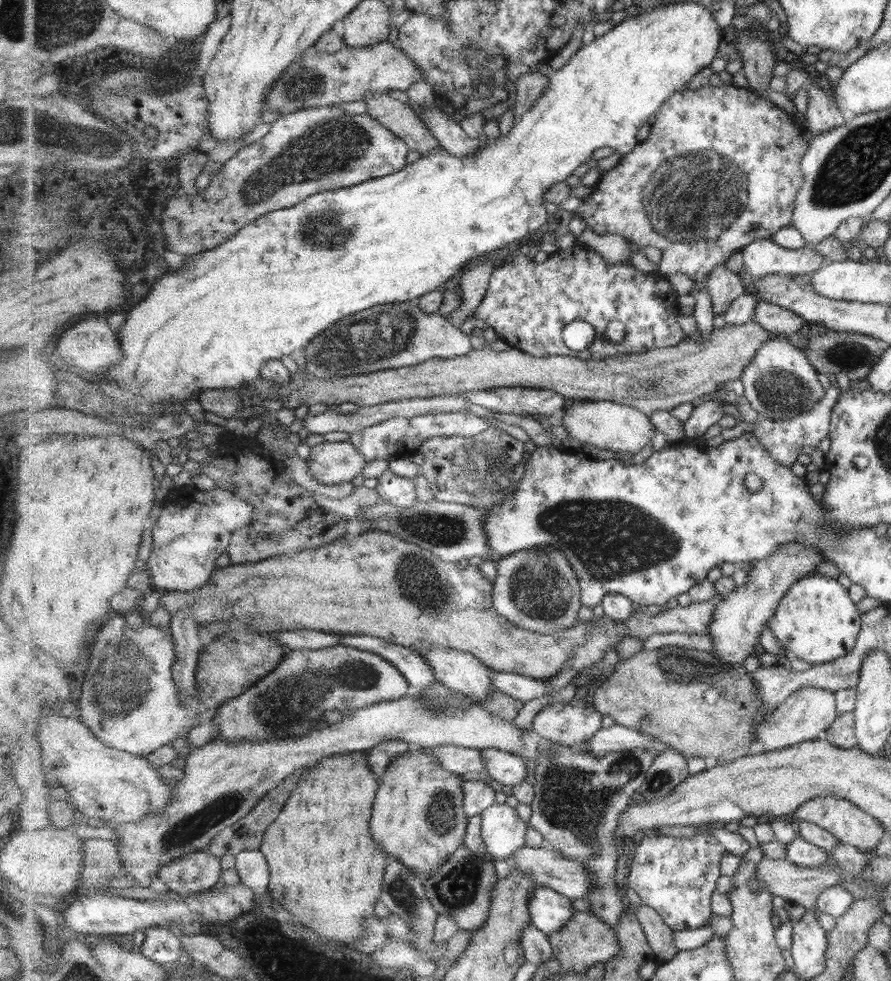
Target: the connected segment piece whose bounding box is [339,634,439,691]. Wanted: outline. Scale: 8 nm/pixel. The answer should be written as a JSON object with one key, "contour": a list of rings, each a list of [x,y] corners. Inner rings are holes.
{"contour":[[[344,634],[340,635],[340,642],[344,646],[362,649],[363,651],[377,654],[390,661],[399,671],[406,676],[408,683],[414,691],[428,689],[435,684],[436,674],[429,661],[419,651],[393,644],[383,640],[383,637]]]}

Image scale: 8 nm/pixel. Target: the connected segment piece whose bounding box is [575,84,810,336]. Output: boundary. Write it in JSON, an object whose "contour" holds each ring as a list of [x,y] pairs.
{"contour":[[[731,84],[705,86],[695,90],[685,89],[678,94],[672,95],[663,104],[661,110],[656,114],[656,121],[652,125],[649,138],[641,141],[631,152],[622,155],[616,167],[603,172],[595,190],[583,200],[583,204],[575,210],[575,213],[577,216],[582,217],[597,234],[620,234],[623,238],[635,244],[639,250],[642,250],[645,246],[655,246],[660,249],[662,252],[658,270],[660,274],[668,276],[683,273],[700,287],[700,291],[695,295],[697,304],[693,317],[698,324],[701,335],[711,336],[714,331],[713,322],[715,322],[716,315],[708,289],[709,275],[719,265],[725,264],[735,252],[741,252],[742,249],[756,240],[771,239],[776,232],[779,232],[782,228],[792,226],[794,222],[796,196],[803,187],[802,160],[806,152],[810,150],[810,141],[803,138],[803,131],[804,129],[799,127],[792,114],[783,112],[781,108],[757,94],[755,90],[735,88]]]}

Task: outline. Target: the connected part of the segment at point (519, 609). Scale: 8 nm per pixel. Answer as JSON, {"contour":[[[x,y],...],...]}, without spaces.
{"contour":[[[531,548],[507,555],[497,566],[494,607],[519,628],[555,634],[576,626],[581,603],[579,576],[561,548]]]}

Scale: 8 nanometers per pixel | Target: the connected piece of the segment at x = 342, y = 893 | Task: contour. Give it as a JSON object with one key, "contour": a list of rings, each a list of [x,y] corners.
{"contour":[[[369,749],[365,751],[343,752],[342,754],[335,754],[329,758],[324,758],[321,762],[311,767],[300,780],[301,784],[298,782],[298,788],[295,789],[295,792],[292,792],[289,802],[285,805],[285,809],[283,809],[279,818],[266,830],[260,848],[267,857],[270,866],[270,885],[268,886],[268,892],[272,898],[277,900],[285,910],[301,918],[300,922],[305,924],[307,928],[311,928],[317,934],[327,936],[327,938],[331,938],[335,942],[342,942],[347,946],[353,944],[353,942],[362,940],[363,934],[365,934],[365,924],[363,922],[365,922],[370,914],[376,912],[376,902],[382,896],[386,866],[389,859],[388,853],[382,849],[382,846],[378,842],[375,842],[374,836],[369,830],[371,812],[374,810],[375,798],[380,787],[379,776],[371,770],[370,760],[368,759],[369,755]]]}

